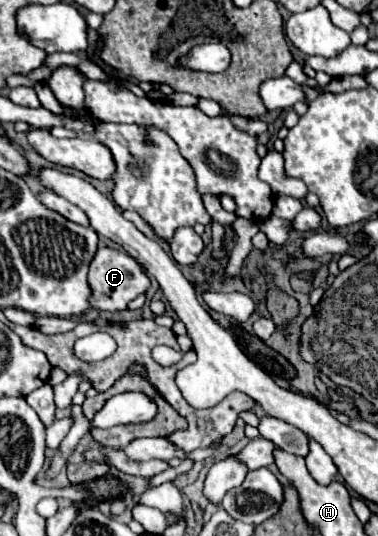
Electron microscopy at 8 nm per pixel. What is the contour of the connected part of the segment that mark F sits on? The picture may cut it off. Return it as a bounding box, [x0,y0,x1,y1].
[87,247,149,311]

